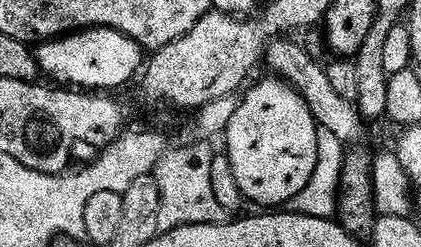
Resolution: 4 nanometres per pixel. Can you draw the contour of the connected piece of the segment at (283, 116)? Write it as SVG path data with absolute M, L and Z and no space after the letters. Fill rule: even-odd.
M267 77L261 83L256 83L252 87L252 91L245 90L238 109L234 113L234 117L230 117L230 125L226 132L226 140L228 139L228 148L226 148L226 154L230 165L234 169L234 178L238 181L238 189L242 189L245 200L249 204L257 203L257 208L260 209L280 209L283 205L291 204L294 197L298 197L298 193L302 193L302 189L306 189L306 185L310 185L310 177L314 177L314 169L318 165L320 160L320 154L318 153L318 133L320 128L316 126L316 118L310 113L310 109L302 101L302 97L297 91L292 89L290 84L285 83L283 79L279 77Z

